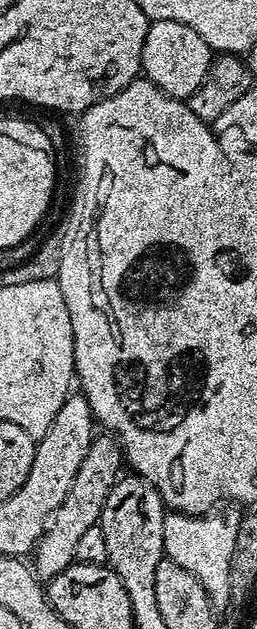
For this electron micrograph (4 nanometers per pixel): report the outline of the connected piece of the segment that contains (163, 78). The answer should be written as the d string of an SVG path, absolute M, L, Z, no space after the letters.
M153 20L148 28L148 36L144 36L144 52L142 53L141 73L145 81L159 86L169 98L187 100L202 86L212 63L212 51L208 43L188 24L180 24L176 20Z

